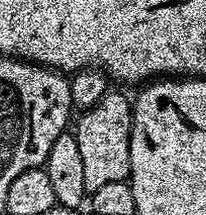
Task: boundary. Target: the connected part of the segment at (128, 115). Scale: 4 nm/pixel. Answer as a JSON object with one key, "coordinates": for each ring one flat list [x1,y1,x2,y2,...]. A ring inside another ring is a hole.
{"coordinates":[[109,91,105,97,98,99,94,107,83,110,75,118,74,132,78,139,78,148,82,155,82,164,84,178,86,178,86,187,88,190,94,190,104,186,106,183,118,183,119,181,128,181,131,178,130,171,130,131,132,130,132,101,124,93]]}

